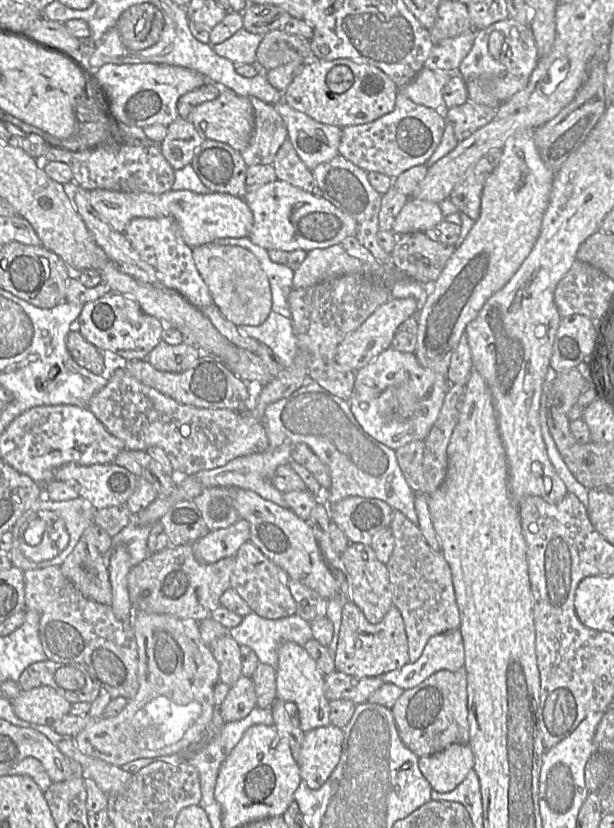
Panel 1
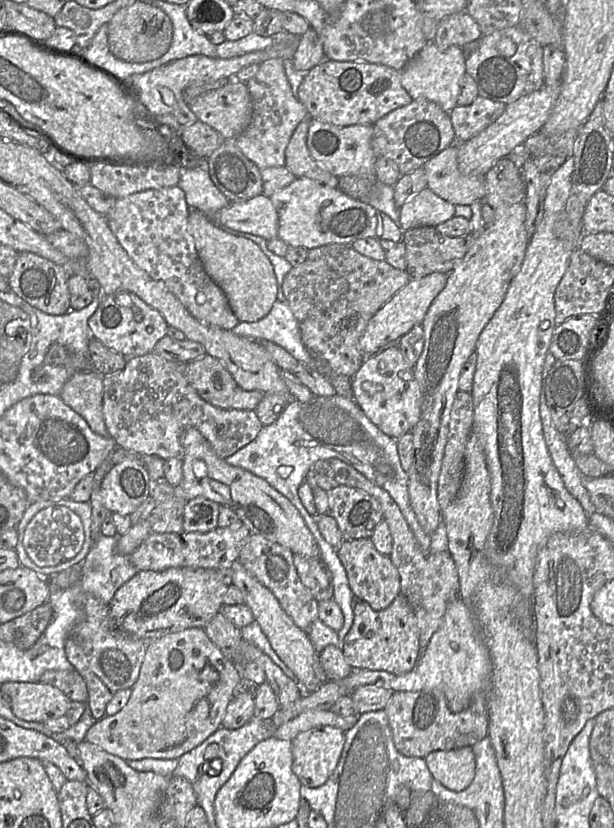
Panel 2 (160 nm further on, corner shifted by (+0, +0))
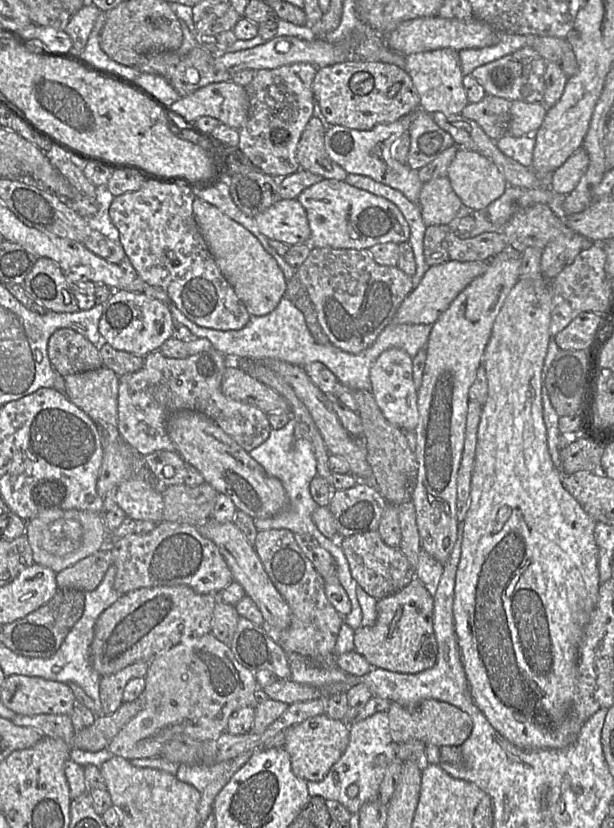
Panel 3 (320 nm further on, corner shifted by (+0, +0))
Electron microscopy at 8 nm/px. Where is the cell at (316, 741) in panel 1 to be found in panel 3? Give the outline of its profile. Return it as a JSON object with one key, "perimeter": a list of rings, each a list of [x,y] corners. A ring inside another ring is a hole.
{"perimeter":[[[318,715],[287,729],[284,749],[291,760],[292,772],[306,781],[322,781],[331,767],[340,759],[349,742],[349,723]]]}

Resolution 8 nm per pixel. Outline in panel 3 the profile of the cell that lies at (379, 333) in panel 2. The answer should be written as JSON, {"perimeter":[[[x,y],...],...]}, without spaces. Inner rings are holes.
{"perimeter":[[[486,260],[449,261],[430,266],[420,283],[402,301],[392,322],[397,324],[434,324],[458,294],[476,277],[482,275],[487,267],[488,261]]]}

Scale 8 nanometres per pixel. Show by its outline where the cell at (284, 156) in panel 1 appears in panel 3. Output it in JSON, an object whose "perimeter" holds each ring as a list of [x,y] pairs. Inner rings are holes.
{"perimeter":[[[312,116],[297,145],[300,169],[320,175],[323,179],[344,181],[348,173],[327,154],[324,147],[324,135],[322,121]]]}

